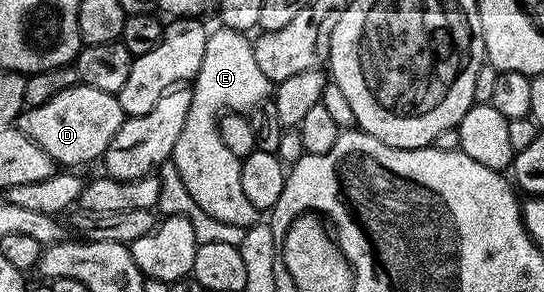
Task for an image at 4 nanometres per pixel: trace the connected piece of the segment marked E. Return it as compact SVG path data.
M221 26L215 28L215 32L213 29L206 37L204 62L200 62L198 75L192 81L192 106L188 106L188 118L184 118L184 130L180 130L180 138L176 138L172 159L192 201L205 214L246 230L259 223L260 213L248 202L240 186L242 162L224 146L218 118L223 112L249 113L271 95L272 82L260 71L247 33Z

